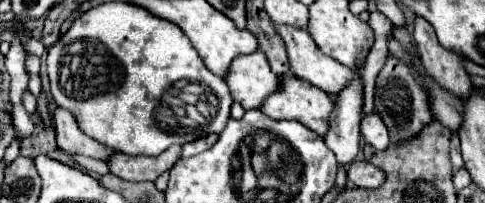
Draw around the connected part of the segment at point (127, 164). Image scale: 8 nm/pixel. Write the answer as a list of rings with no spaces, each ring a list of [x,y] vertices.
[[[172,146],[164,150],[158,156],[128,156],[114,152],[106,164],[110,168],[110,174],[122,178],[122,180],[156,180],[164,170],[170,170],[180,158],[180,146]]]

